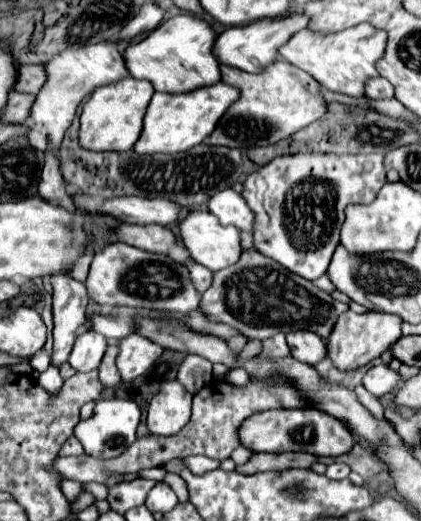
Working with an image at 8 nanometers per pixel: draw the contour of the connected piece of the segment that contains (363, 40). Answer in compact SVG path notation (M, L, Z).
M360 23L340 33L312 33L310 29L302 29L280 49L280 57L310 73L328 91L358 99L364 95L364 83L372 77L378 77L376 59L384 55L384 49L386 33L368 23Z

